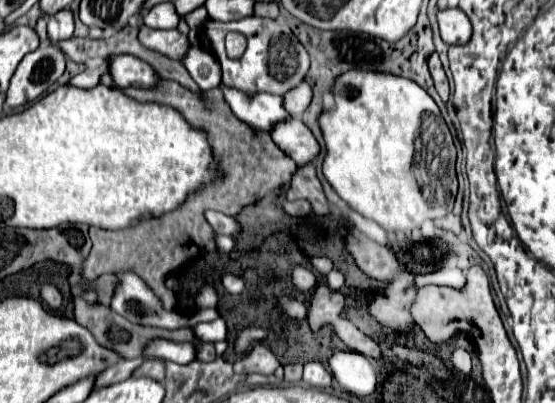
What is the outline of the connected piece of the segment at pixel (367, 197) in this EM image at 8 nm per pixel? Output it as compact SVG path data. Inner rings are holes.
M351 69L335 79L335 109L325 109L319 115L319 127L327 149L323 159L325 179L337 191L337 195L345 203L349 203L351 209L355 209L367 219L377 221L387 231L413 229L421 225L427 217L433 217L433 209L421 197L419 185L411 169L415 153L413 141L425 113L439 115L439 107L431 99L431 95L411 79L389 73L375 73L369 69Z

